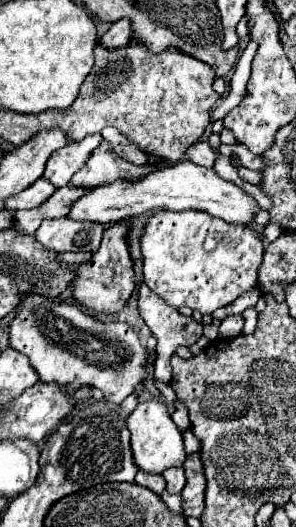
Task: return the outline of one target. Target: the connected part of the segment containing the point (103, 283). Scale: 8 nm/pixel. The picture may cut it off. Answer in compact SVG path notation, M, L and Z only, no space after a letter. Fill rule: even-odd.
M118 221L118 223L110 225L104 231L102 245L92 255L92 259L84 265L70 267L76 273L74 299L80 305L84 305L86 309L94 309L98 313L116 313L128 303L136 285L134 285L134 271L132 271L132 259L128 253L126 233L128 233L128 221Z

